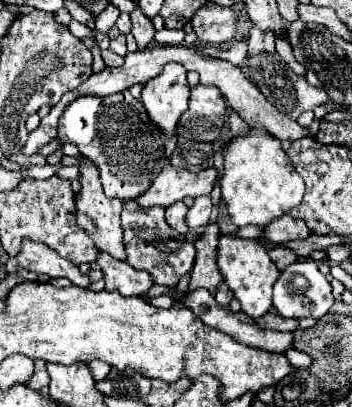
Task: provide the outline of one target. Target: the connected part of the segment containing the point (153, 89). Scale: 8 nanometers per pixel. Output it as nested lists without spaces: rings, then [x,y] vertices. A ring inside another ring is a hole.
[[[166,64],[158,78],[152,78],[142,88],[142,104],[148,118],[162,130],[166,138],[176,136],[180,116],[188,110],[190,86],[186,70],[180,64]]]

